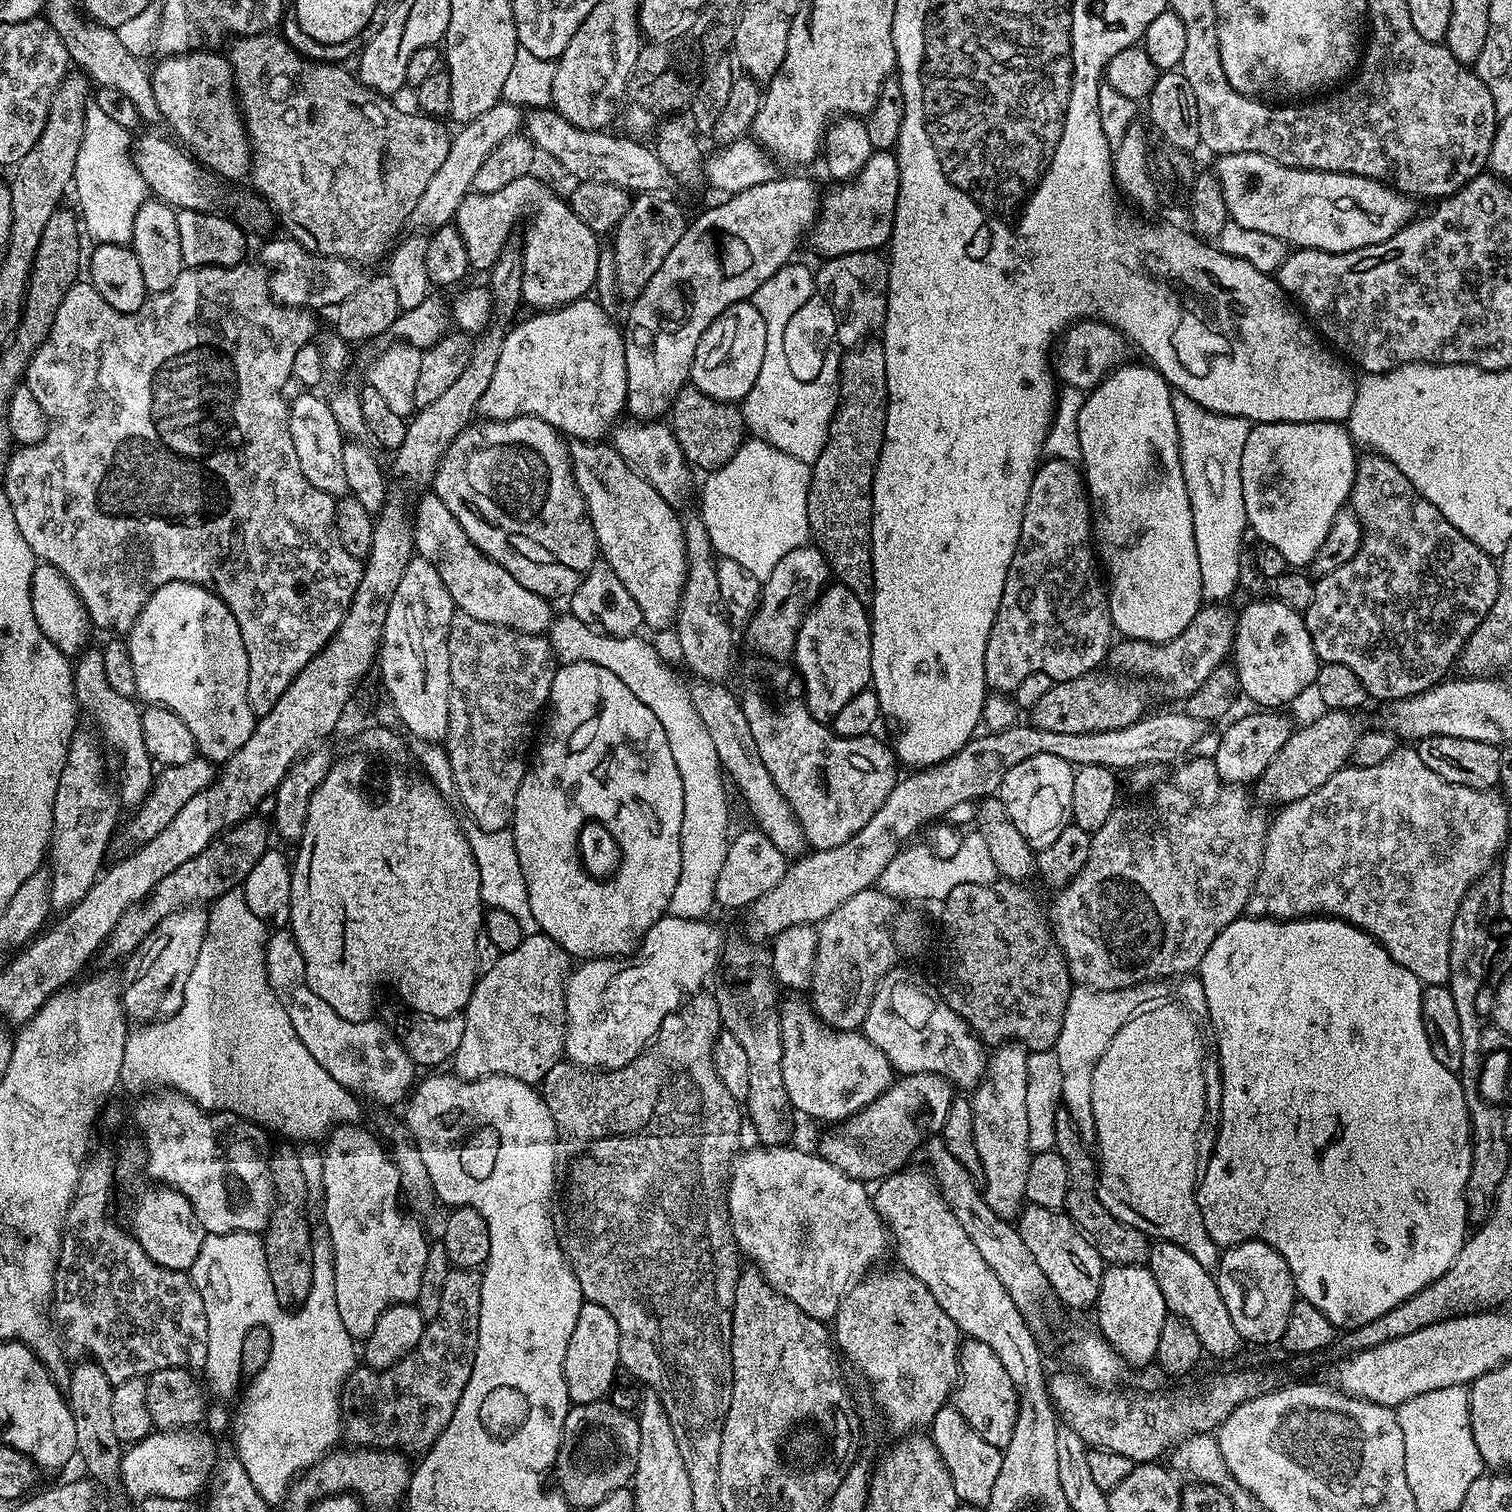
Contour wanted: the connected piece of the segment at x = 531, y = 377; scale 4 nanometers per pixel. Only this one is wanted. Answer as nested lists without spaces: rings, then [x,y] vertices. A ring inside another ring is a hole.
[[[585,298],[576,300],[573,304],[566,304],[551,310],[537,311],[535,314],[532,314],[529,320],[522,321],[523,319],[521,319],[519,323],[509,328],[506,338],[502,342],[502,354],[498,354],[498,366],[494,366],[494,378],[490,378],[490,386],[486,386],[486,392],[482,394],[482,398],[480,399],[478,407],[479,415],[485,421],[509,420],[515,416],[537,416],[545,420],[557,432],[563,434],[565,437],[571,438],[573,441],[586,440],[596,442],[602,437],[605,437],[617,421],[618,417],[616,415],[619,412],[623,413],[625,411],[628,402],[624,338],[621,329],[618,326],[616,328],[608,315],[610,315],[609,309],[603,308],[595,299]]]

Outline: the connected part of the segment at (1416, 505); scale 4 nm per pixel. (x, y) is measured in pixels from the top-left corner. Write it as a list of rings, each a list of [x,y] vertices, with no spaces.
[[[1364,454],[1354,464],[1350,507],[1360,519],[1364,537],[1358,554],[1314,584],[1314,598],[1302,613],[1319,660],[1350,666],[1373,701],[1404,700],[1440,683],[1460,659],[1464,643],[1486,618],[1498,598],[1500,574],[1493,557],[1466,538],[1384,456]]]

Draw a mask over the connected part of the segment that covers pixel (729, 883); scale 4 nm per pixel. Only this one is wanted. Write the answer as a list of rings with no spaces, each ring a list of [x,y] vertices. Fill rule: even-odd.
[[[749,826],[745,832],[731,837],[728,846],[728,857],[722,862],[722,874],[718,874],[716,883],[716,904],[724,908],[747,909],[762,894],[774,890],[778,882],[782,882],[784,873],[788,870],[789,861],[786,853],[778,850],[770,838],[755,826]]]

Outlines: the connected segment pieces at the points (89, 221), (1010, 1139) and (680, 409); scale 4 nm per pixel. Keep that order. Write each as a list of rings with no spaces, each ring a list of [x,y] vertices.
[[[96,102],[89,103],[84,117],[84,137],[76,159],[74,192],[75,188],[76,200],[80,203],[78,215],[87,239],[89,236],[96,244],[131,245],[134,218],[150,193],[130,151],[130,144],[128,148],[127,130]]]
[[[1005,1042],[988,1057],[984,1078],[971,1093],[974,1146],[982,1158],[982,1195],[986,1206],[1003,1220],[1012,1222],[1025,1207],[1026,1170],[1033,1158],[1026,1126],[1026,1066],[1028,1052],[1023,1044]]]
[[[693,386],[681,388],[679,394],[672,399],[671,416],[671,430],[676,435],[678,446],[682,446],[689,465],[696,470],[704,468],[705,473],[713,472],[715,468],[730,462],[730,458],[734,458],[746,439],[743,411],[735,403],[715,400]]]

